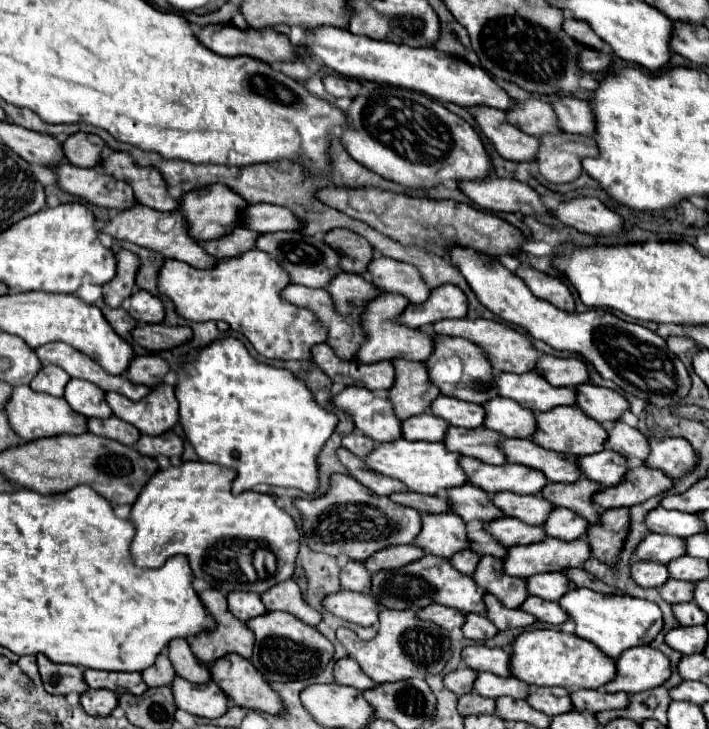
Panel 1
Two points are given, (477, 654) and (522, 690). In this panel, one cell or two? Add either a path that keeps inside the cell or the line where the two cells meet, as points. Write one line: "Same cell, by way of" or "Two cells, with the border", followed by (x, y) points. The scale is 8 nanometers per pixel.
Two cells, with the border (477, 674), (481, 672), (490, 672), (502, 677), (511, 676)

